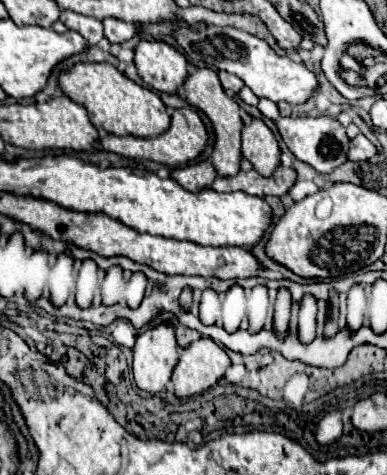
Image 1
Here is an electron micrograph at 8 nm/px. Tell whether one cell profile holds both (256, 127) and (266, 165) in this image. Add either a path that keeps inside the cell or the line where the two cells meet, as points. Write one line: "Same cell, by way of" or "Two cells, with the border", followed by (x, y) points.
Same cell, by way of (266, 145), (263, 160)

